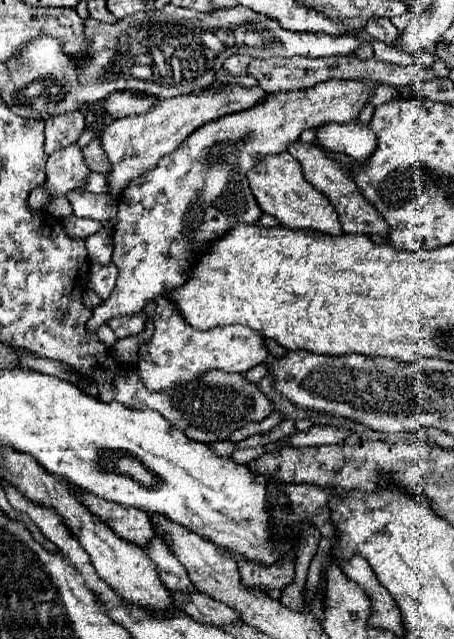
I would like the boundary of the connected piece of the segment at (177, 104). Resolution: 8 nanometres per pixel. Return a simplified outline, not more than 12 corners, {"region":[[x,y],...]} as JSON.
{"region":[[222,86],[104,126],[118,198],[196,128],[266,96]]}

